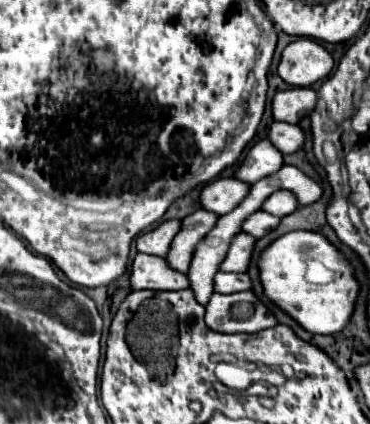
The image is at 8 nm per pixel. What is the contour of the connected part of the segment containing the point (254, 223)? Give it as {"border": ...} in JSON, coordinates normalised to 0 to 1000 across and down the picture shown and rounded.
{"border":[[[689,498],[678,502],[657,531],[651,531],[651,545],[657,550],[673,550],[673,554],[689,554],[689,559],[711,559],[716,550],[727,550],[732,540],[743,540],[754,531],[754,517],[727,507],[727,502],[711,502],[711,498]]]}

